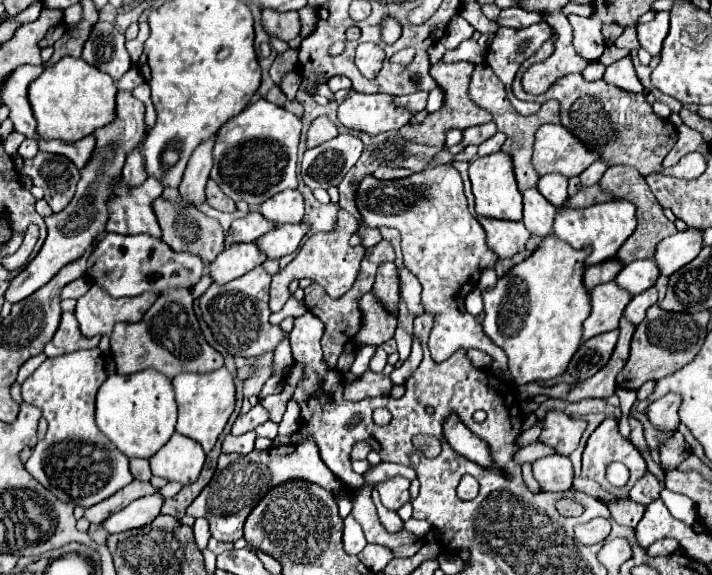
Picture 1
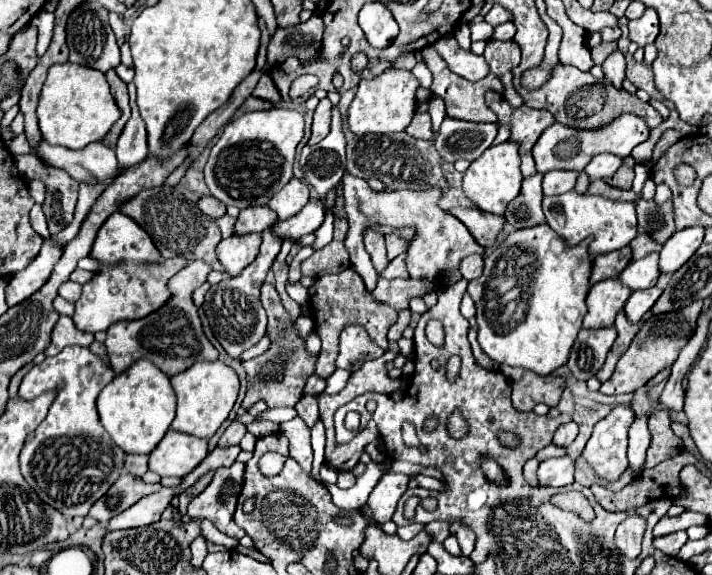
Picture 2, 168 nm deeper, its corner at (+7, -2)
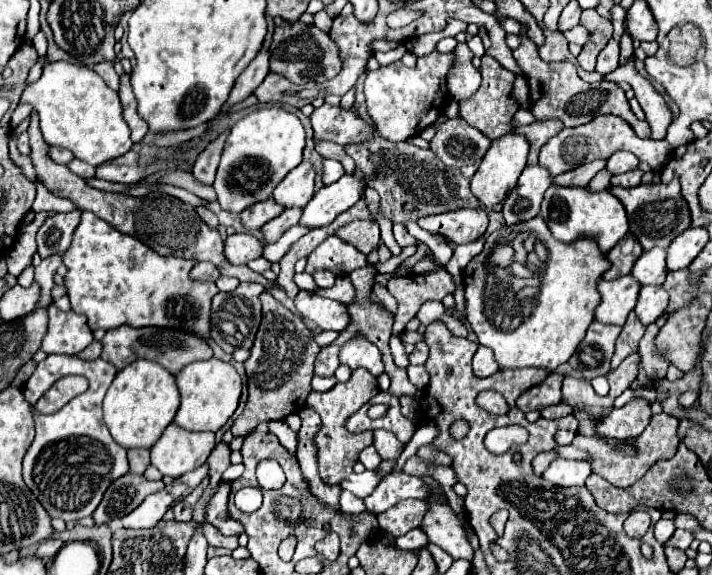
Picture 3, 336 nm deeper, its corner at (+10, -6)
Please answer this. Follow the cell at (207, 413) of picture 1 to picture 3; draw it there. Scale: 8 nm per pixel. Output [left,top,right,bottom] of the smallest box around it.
[174,358,242,432]

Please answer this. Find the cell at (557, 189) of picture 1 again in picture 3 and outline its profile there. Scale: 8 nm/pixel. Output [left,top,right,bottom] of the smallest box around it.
[554,160,606,186]

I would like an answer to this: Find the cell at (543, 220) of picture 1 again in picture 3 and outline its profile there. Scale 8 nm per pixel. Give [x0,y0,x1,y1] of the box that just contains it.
[502,164,552,226]

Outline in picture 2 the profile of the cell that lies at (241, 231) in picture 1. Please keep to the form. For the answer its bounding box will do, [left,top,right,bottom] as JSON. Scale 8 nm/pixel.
[235,206,277,236]

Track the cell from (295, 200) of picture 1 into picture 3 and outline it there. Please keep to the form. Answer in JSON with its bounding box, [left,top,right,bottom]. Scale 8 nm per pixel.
[274,162,316,208]

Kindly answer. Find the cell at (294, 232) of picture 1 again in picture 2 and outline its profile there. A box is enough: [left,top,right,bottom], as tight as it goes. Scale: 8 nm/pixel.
[271,190,335,240]

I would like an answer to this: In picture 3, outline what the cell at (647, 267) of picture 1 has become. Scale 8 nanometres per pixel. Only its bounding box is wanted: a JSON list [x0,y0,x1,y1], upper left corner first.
[632,248,668,286]

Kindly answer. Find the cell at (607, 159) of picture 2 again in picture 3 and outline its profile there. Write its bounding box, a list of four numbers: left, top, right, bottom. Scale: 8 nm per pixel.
[608,152,638,174]

